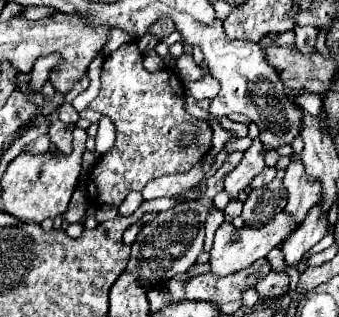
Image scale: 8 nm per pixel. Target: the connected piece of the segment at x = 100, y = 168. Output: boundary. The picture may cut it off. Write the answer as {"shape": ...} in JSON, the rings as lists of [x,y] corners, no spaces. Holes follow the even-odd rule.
{"shape":[[[132,40],[108,54],[102,66],[100,94],[90,108],[112,118],[116,126],[116,144],[100,158],[88,178],[86,190],[92,204],[120,206],[128,192],[140,192],[150,180],[164,174],[188,172],[210,150],[212,128],[208,122],[196,120],[184,110],[184,88],[180,78],[166,70],[158,74],[148,72],[142,66],[142,58],[138,42]],[[188,136],[192,138],[192,144],[180,146]]]}

